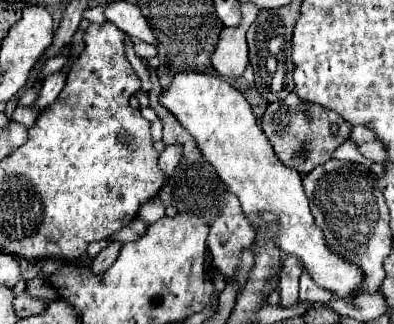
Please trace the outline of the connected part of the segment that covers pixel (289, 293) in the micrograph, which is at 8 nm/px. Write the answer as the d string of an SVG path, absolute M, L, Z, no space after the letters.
M287 255L281 275L279 275L279 293L281 293L281 307L291 307L299 301L297 291L299 291L299 277L301 277L303 265L297 261L297 257Z

